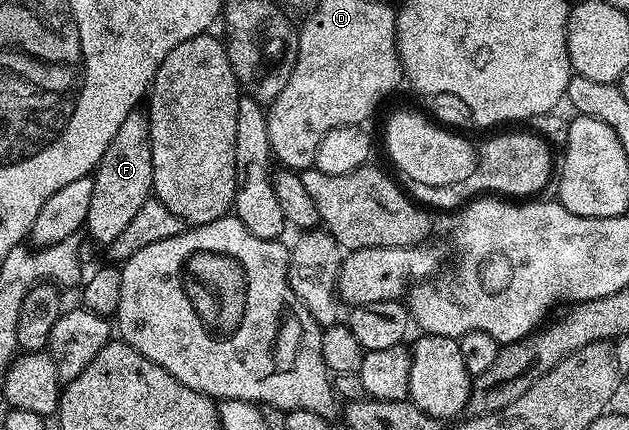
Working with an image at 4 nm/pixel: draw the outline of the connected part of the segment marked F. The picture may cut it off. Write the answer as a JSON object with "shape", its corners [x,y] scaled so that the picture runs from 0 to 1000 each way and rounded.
{"shape":[[[208,256],[191,291],[191,302],[184,302],[178,330],[172,330],[172,349],[165,349],[146,402],[146,479],[140,479],[140,507],[134,523],[141,556],[173,572],[180,558],[191,553],[191,544],[203,535],[203,516],[216,507],[223,479],[240,463],[243,442],[238,272],[231,258]]]}

